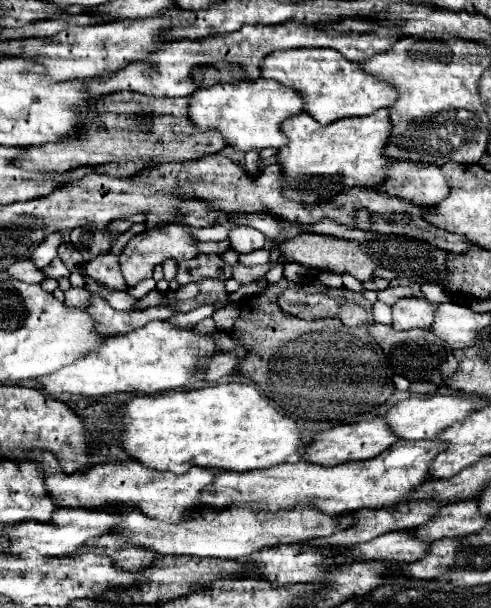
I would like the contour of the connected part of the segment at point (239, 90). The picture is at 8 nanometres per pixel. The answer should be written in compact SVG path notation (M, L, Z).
M258 78L252 84L216 84L216 88L202 88L190 96L190 120L200 130L218 128L230 146L236 150L252 148L282 148L288 144L288 136L282 130L282 122L304 112L304 96L276 80Z

